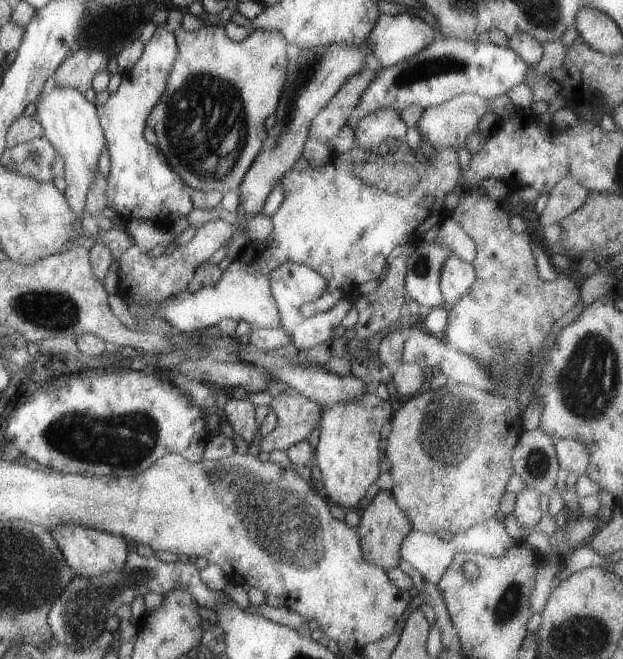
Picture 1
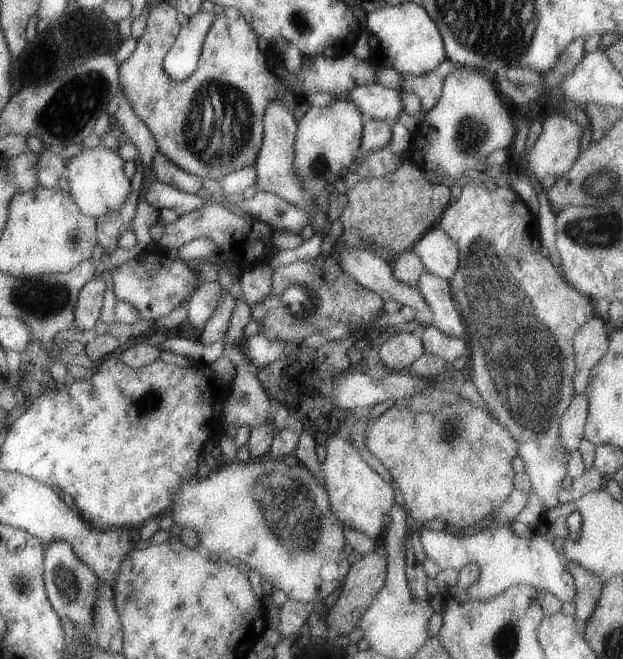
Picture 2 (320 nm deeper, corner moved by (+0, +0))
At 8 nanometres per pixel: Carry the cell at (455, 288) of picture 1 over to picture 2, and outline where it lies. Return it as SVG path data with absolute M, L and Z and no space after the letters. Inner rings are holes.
M439 227L425 231L410 249L428 273L449 280L458 265L458 248Z

